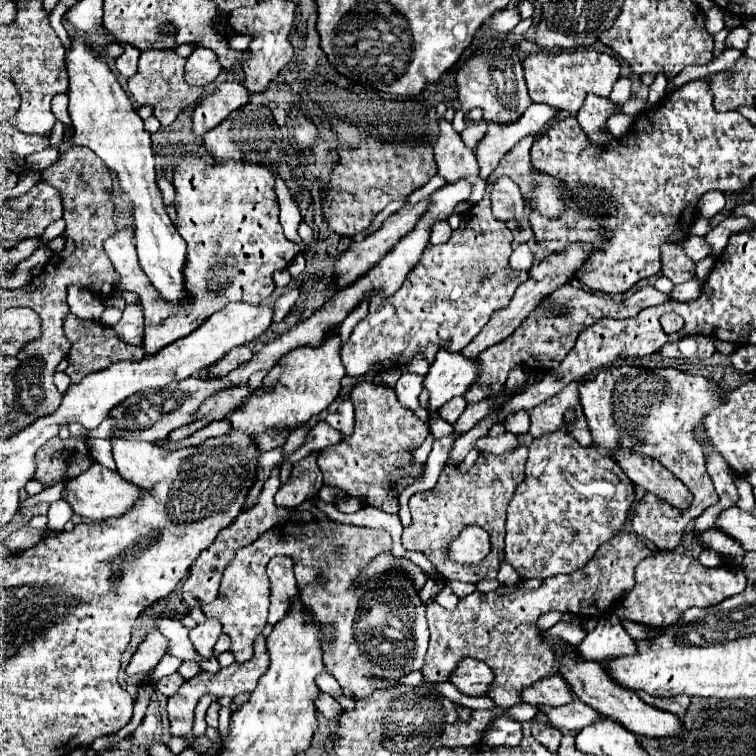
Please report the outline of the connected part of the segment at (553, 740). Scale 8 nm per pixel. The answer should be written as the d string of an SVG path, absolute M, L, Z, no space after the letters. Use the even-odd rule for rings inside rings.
M533 724L531 726L531 736L537 740L537 742L541 742L545 748L551 748L551 752L557 752L557 748L559 748L559 740L561 740L561 730L557 730L557 728L553 728L553 726L549 726L549 724Z

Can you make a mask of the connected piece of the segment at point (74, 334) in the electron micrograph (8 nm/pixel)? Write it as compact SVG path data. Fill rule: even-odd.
M69 314L65 318L65 336L71 342L71 350L69 350L69 368L67 374L71 378L71 382L81 382L83 376L91 374L91 372L99 372L115 362L123 360L139 361L145 357L144 350L141 346L135 346L121 340L117 336L117 332L111 326L103 326L101 322L93 322L93 320L79 320L73 314Z

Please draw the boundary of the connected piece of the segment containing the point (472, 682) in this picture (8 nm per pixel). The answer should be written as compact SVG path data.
M463 658L449 678L449 682L465 696L485 696L487 686L491 686L493 680L493 670L477 658Z

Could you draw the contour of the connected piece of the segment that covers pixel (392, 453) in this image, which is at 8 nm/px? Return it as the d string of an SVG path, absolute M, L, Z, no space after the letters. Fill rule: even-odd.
M359 382L353 388L351 398L355 404L353 434L319 454L319 468L323 472L325 484L337 486L351 496L365 496L367 504L397 514L399 504L397 498L389 494L393 482L387 480L387 474L391 468L401 466L405 468L405 476L419 476L423 466L415 464L411 458L413 442L399 442L399 410L393 410L393 388L377 386L373 382Z

